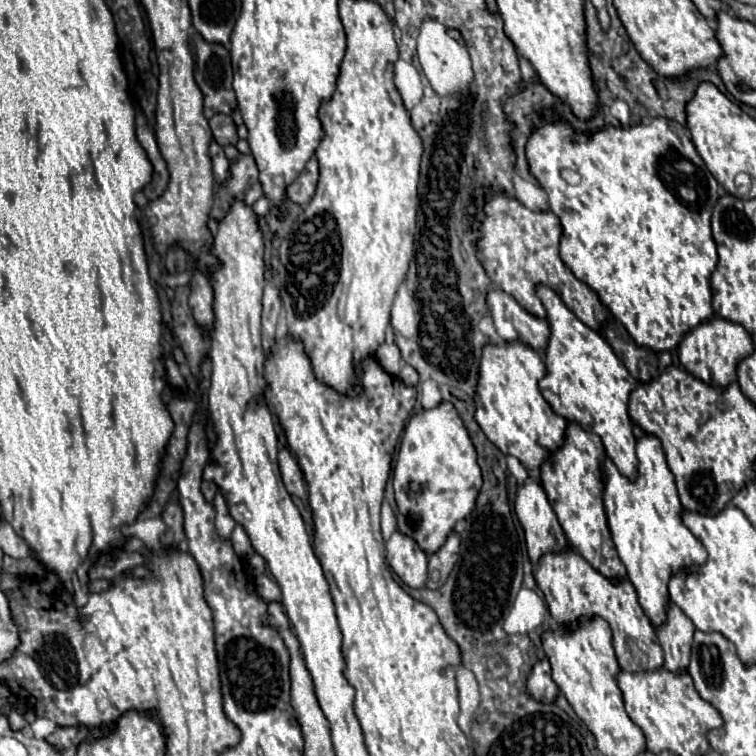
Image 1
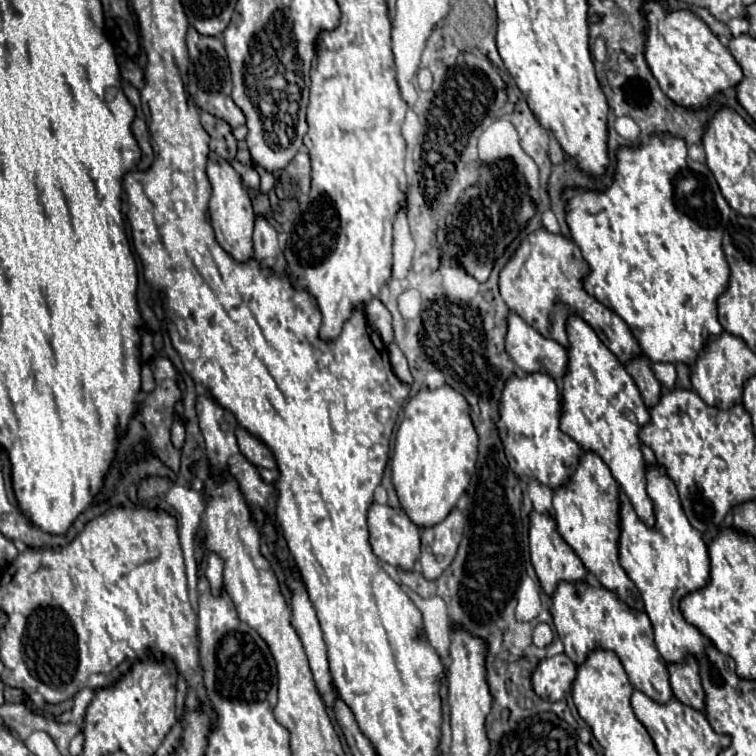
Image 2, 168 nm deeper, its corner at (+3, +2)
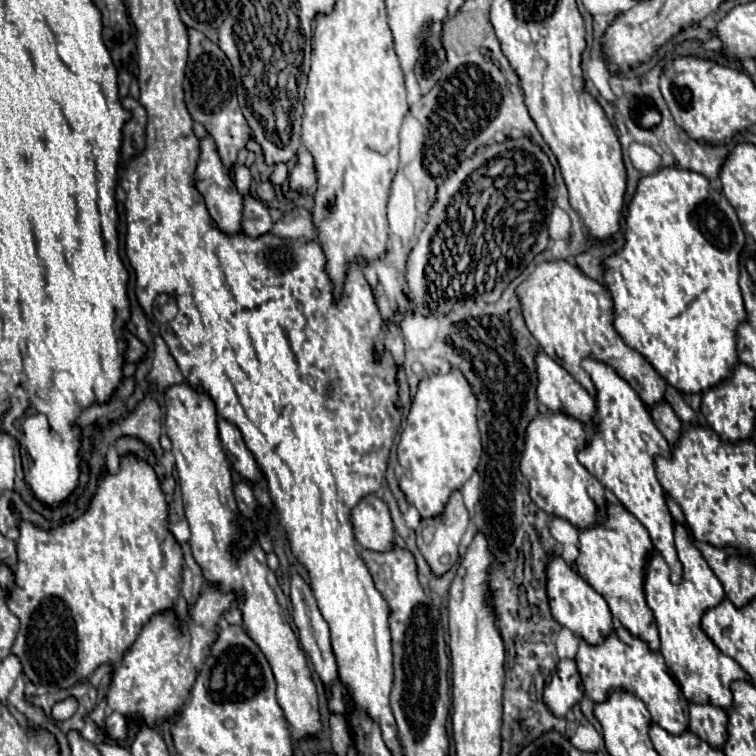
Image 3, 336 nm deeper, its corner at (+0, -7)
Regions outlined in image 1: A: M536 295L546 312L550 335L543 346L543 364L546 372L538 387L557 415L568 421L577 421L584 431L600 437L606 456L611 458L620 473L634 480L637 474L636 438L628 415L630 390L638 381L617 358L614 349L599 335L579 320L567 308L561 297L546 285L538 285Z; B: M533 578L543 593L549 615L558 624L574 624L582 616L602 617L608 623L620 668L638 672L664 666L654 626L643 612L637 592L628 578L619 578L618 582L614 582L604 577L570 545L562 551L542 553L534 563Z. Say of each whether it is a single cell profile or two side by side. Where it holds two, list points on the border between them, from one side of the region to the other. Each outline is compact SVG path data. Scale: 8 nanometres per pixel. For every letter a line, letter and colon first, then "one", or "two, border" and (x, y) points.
A: one
B: one

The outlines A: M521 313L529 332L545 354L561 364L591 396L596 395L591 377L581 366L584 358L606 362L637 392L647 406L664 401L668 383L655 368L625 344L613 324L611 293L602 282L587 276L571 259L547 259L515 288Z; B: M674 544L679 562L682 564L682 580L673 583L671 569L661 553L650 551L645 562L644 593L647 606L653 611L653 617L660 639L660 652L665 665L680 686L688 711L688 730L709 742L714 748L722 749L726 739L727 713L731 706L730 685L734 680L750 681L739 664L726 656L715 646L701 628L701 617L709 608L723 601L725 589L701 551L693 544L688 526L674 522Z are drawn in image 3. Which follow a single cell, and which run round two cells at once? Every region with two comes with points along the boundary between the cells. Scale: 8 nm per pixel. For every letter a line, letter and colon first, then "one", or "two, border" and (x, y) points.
A: one
B: two, border (687, 702), (689, 700), (707, 702), (725, 709)

